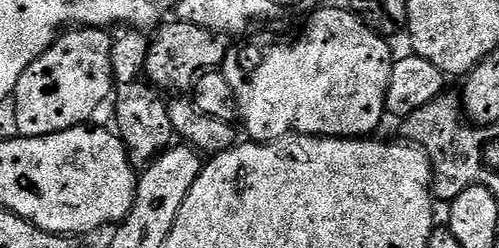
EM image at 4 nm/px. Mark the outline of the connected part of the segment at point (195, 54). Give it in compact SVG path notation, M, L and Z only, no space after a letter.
M173 19L172 24L167 22L161 23L155 29L154 35L151 37L148 45L148 57L144 63L144 76L147 83L161 93L176 92L172 94L188 94L195 89L196 81L204 75L205 72L210 72L219 69L225 58L228 57L230 51L230 40L227 36L220 36L216 32L210 30L202 30L202 26L190 26L190 22L182 22L181 20Z

